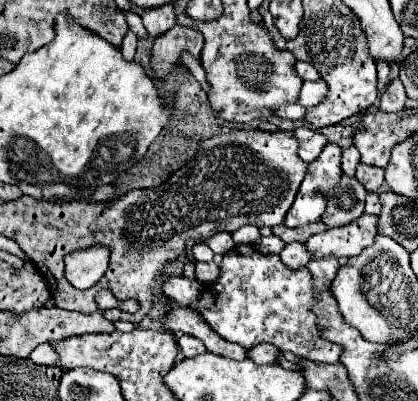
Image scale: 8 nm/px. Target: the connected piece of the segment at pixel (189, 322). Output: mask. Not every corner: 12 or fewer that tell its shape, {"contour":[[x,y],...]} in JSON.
{"contour":[[172,302],[164,324],[174,334],[202,340],[208,352],[248,358],[240,344],[218,336],[192,308]]}

